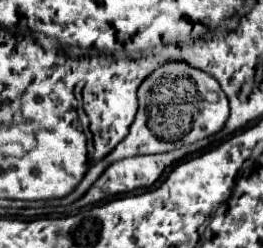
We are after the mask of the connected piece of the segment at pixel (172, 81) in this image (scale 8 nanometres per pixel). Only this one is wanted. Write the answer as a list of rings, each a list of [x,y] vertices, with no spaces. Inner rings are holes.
[[[171,61],[163,67],[159,67],[139,87],[139,111],[129,129],[129,135],[113,149],[113,153],[109,153],[105,159],[101,159],[87,171],[81,185],[71,195],[67,195],[65,199],[57,199],[57,205],[71,205],[77,199],[81,199],[85,195],[85,191],[99,179],[99,175],[115,161],[125,159],[125,157],[135,157],[135,155],[167,153],[177,147],[179,149],[187,147],[199,139],[211,137],[217,131],[221,131],[227,117],[229,117],[227,97],[221,91],[219,83],[211,75],[207,75],[187,63],[181,63],[181,61]],[[203,79],[205,79],[205,91],[203,91]],[[209,91],[215,91],[219,95],[219,101],[215,101],[215,103],[207,101],[205,95]]]

